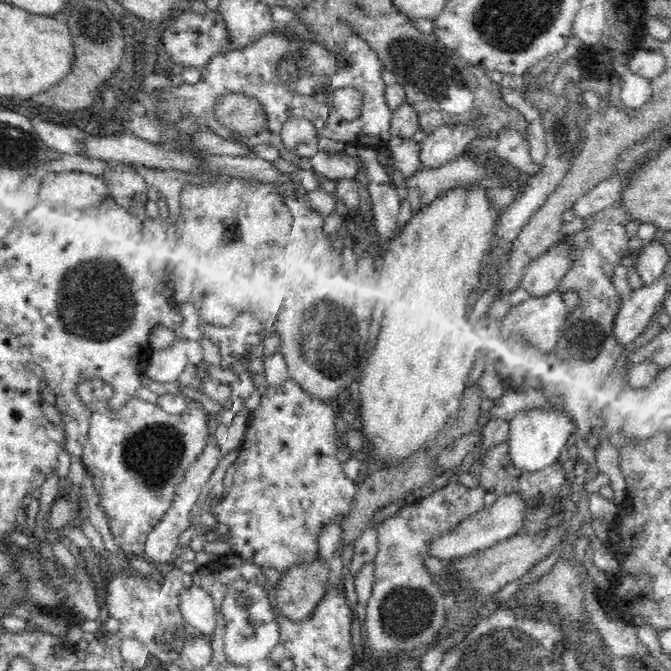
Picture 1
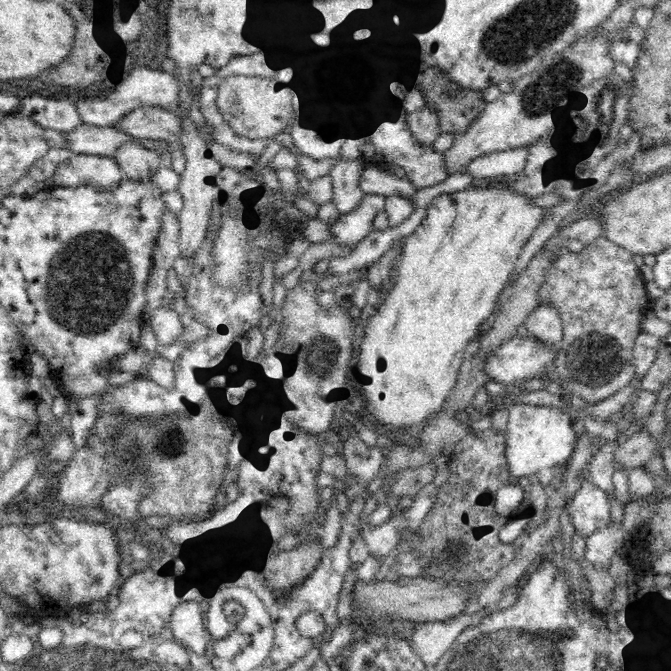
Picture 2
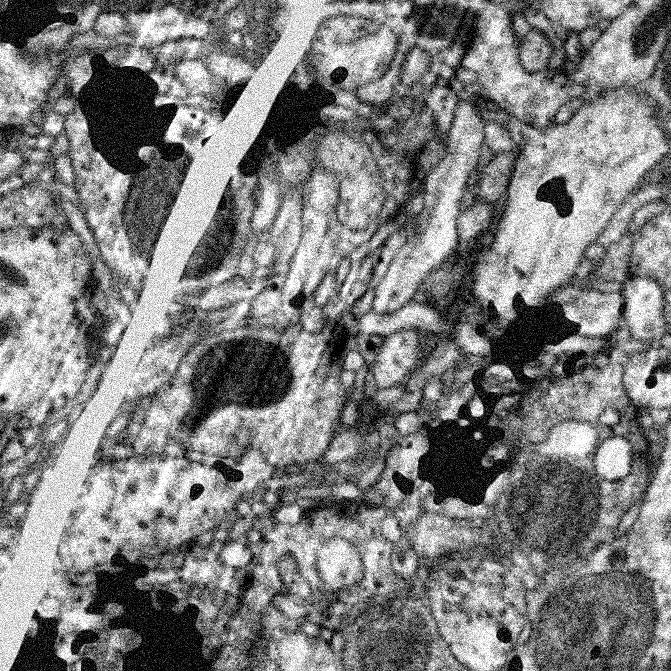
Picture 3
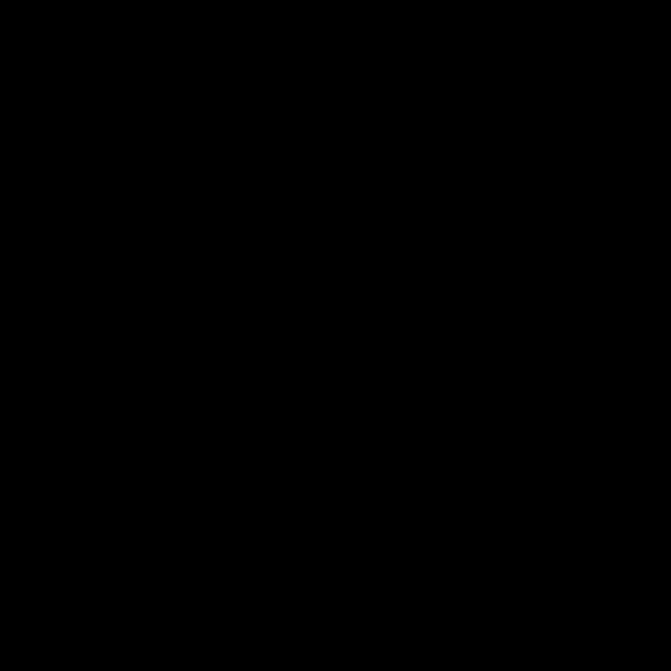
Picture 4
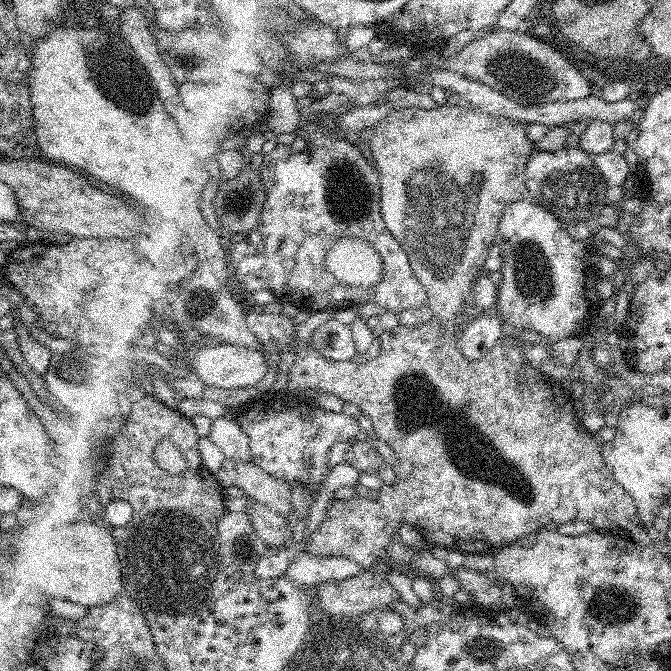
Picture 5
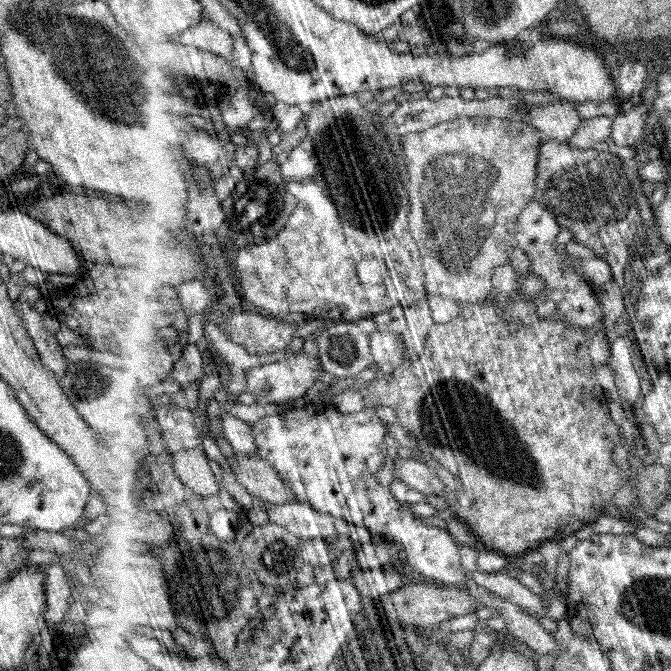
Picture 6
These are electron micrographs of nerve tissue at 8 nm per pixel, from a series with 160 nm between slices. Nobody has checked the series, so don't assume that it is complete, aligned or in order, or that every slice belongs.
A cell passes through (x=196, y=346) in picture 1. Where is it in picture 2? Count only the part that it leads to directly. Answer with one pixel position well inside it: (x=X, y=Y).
(x=167, y=325)

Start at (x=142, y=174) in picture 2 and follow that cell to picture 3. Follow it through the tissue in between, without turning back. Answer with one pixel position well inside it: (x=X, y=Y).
(x=198, y=80)

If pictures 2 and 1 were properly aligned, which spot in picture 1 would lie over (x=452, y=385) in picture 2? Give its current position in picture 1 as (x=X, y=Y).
(x=467, y=372)

